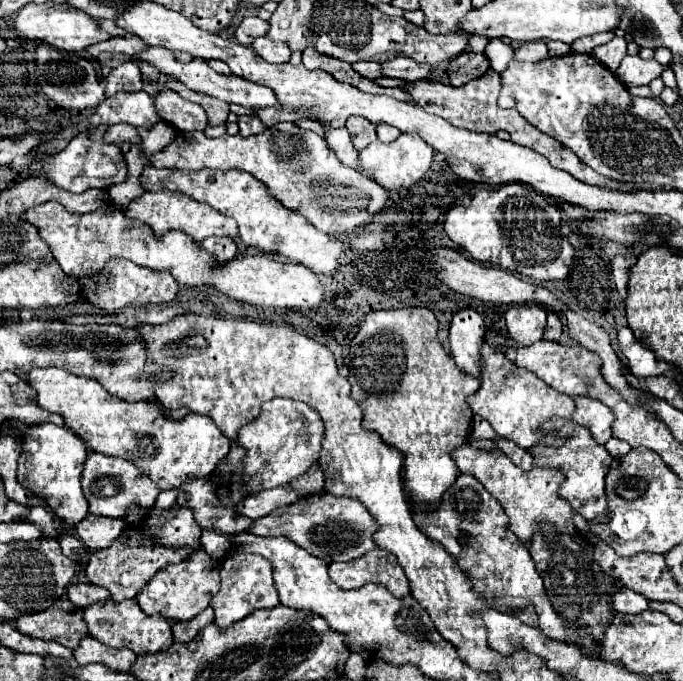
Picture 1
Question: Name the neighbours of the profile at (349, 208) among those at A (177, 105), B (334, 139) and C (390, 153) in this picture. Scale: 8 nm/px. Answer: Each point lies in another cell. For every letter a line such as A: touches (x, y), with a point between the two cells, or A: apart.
A: touches (190, 132)
B: touches (339, 157)
C: touches (375, 181)

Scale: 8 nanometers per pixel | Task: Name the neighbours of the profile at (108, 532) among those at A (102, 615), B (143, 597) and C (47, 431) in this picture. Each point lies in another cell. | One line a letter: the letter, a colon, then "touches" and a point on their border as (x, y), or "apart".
A: apart
B: apart
C: touches (80, 520)

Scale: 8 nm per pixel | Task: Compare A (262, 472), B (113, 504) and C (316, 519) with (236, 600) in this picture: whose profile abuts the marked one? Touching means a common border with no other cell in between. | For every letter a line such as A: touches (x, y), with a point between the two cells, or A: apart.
A: apart
B: apart
C: apart

